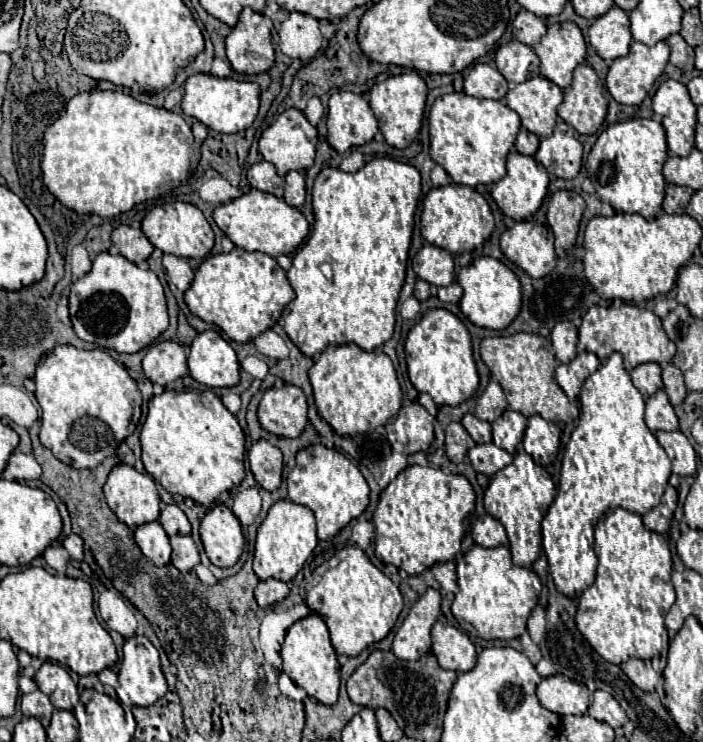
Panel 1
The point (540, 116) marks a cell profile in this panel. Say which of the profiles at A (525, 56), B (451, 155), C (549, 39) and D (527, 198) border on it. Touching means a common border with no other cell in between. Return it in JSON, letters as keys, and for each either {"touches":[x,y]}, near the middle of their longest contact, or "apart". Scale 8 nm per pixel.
{"A":{"touches":[525,80]},"B":{"touches":[513,110]},"C":{"touches":[552,82]},"D":"apart"}

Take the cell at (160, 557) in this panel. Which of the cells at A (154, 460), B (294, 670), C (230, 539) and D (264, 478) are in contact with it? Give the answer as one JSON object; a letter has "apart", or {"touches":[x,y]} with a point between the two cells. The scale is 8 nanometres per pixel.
{"A":"apart","B":"apart","C":"apart","D":"apart"}

